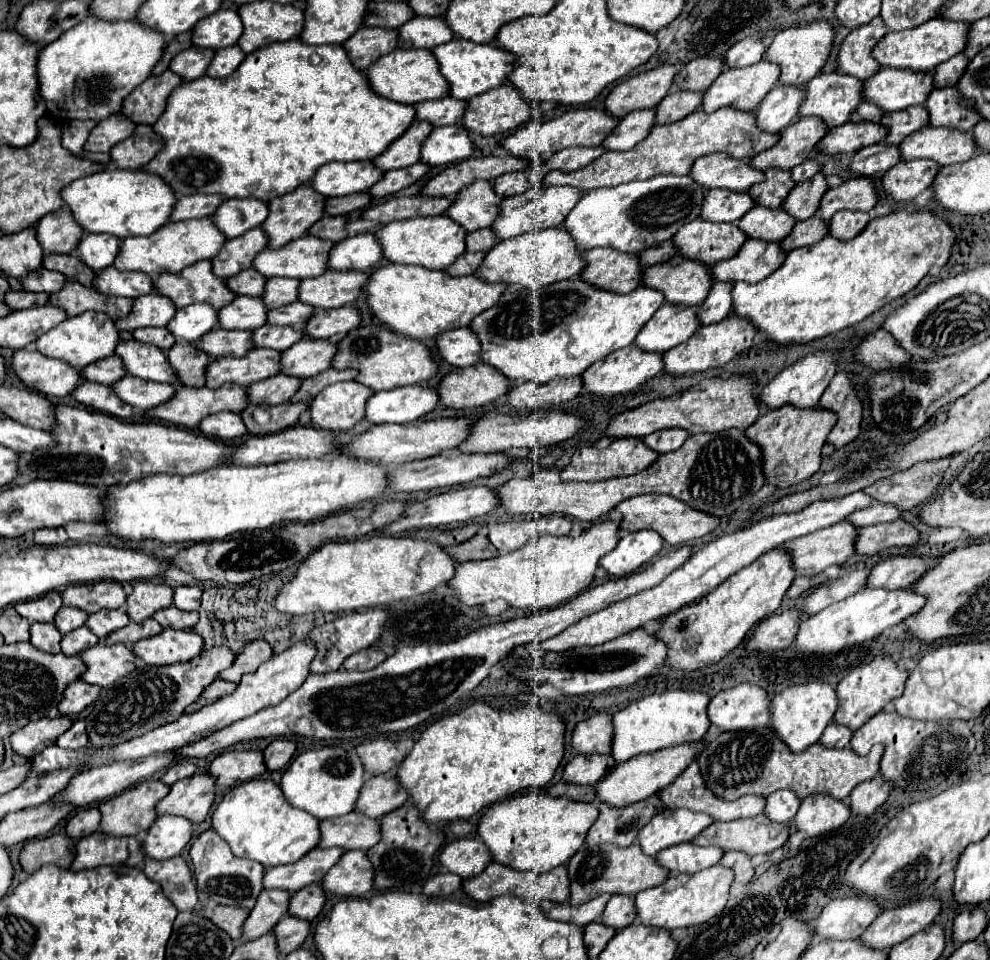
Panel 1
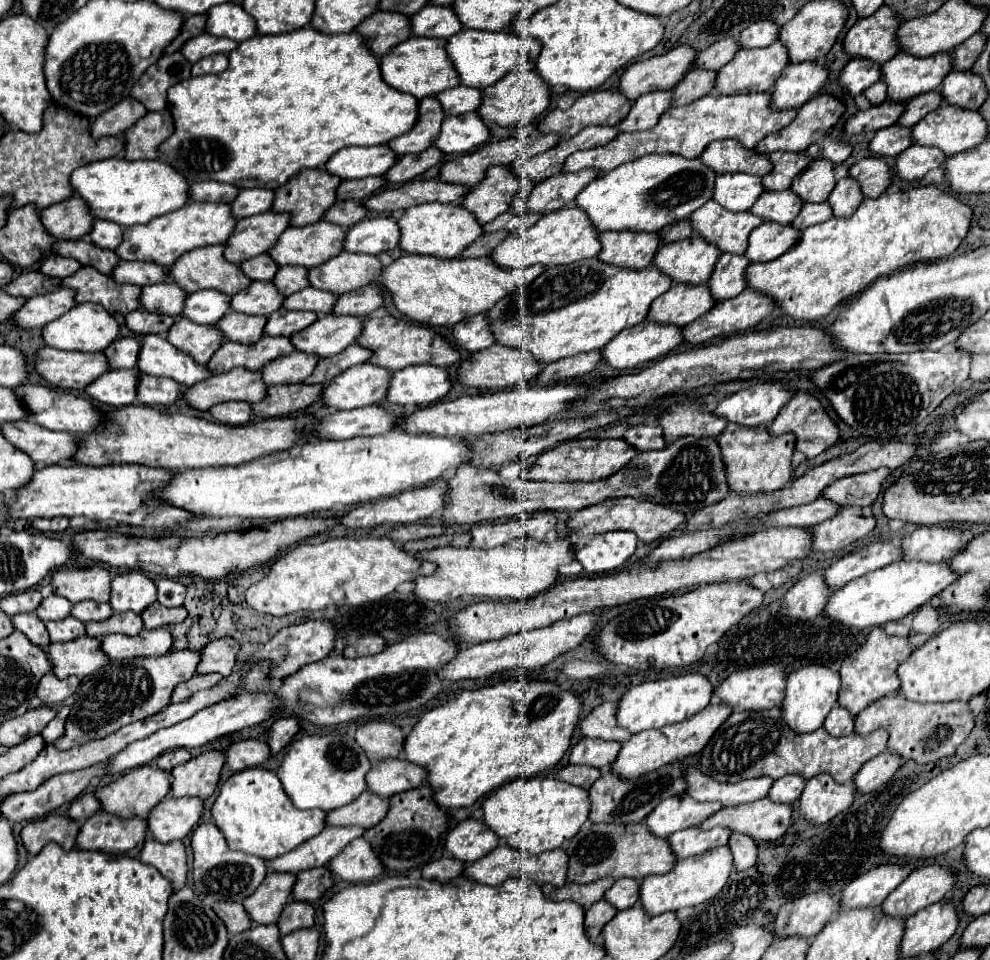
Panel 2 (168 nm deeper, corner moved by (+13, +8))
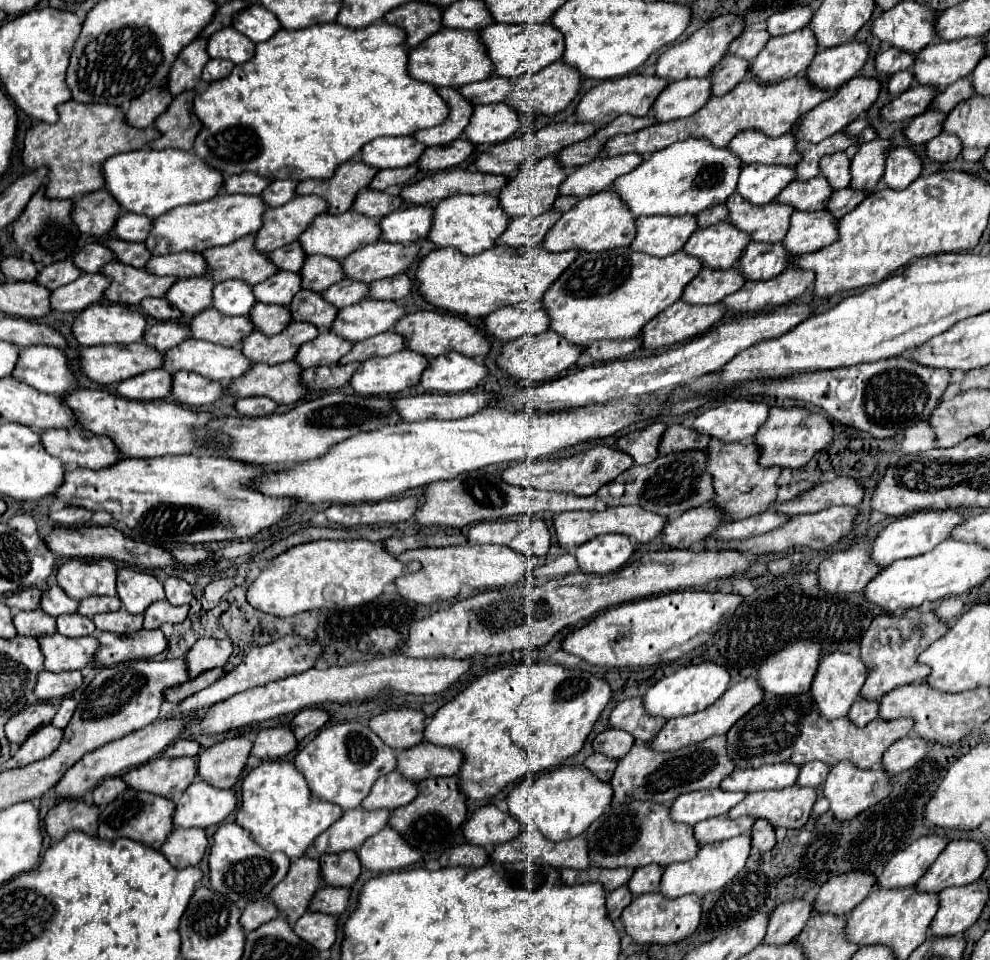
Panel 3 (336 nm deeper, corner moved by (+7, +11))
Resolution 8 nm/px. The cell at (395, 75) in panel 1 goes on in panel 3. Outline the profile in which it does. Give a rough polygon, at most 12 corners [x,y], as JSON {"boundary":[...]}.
{"boundary":[[442,28],[410,50],[412,78],[464,86],[492,76],[478,32]]}

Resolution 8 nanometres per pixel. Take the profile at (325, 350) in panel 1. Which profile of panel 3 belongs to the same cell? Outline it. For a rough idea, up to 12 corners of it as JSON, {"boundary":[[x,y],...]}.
{"boundary":[[366,298],[330,330],[358,342],[394,330],[400,302]]}

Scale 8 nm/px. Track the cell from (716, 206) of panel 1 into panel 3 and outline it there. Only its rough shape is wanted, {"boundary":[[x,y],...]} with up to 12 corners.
{"boundary":[[748,164],[738,194],[772,202],[796,178],[794,166]]}

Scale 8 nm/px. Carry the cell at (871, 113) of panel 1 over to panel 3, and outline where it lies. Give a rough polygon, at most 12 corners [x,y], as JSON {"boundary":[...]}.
{"boundary":[[910,70],[890,78],[890,96],[900,96],[914,80]]}

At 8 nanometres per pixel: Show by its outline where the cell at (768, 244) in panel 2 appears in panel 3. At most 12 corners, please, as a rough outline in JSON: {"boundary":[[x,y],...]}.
{"boundary":[[828,210],[794,212],[784,238],[794,256],[838,240]]}

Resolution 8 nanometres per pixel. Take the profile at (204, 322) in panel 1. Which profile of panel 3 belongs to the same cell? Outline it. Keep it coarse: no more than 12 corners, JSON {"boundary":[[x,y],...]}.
{"boundary":[[244,280],[218,282],[212,306],[226,316],[250,314],[256,298]]}

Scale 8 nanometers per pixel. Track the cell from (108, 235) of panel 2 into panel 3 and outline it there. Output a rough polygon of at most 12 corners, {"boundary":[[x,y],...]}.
{"boundary":[[124,212],[114,234],[128,242],[144,242],[152,218]]}

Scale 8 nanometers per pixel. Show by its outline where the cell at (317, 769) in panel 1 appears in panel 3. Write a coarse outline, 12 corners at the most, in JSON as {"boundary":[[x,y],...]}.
{"boundary":[[364,722],[296,754],[314,796],[358,808],[398,752]]}

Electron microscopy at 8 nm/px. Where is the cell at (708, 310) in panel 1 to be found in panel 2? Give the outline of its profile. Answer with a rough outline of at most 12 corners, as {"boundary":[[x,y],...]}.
{"boundary":[[724,253],[708,281],[714,301],[744,291],[742,255]]}

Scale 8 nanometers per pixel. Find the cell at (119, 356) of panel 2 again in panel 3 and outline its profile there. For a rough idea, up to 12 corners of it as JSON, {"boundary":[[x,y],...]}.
{"boundary":[[156,322],[144,340],[162,352],[190,338],[188,324]]}

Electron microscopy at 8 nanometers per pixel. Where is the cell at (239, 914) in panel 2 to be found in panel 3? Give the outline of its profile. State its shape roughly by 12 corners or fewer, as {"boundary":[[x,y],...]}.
{"boundary":[[256,900],[242,912],[242,928],[254,928],[280,916],[270,900]]}

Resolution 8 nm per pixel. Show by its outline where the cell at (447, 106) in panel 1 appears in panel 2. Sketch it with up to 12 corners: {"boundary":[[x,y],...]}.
{"boundary":[[452,87],[434,95],[446,115],[476,111],[480,91]]}

